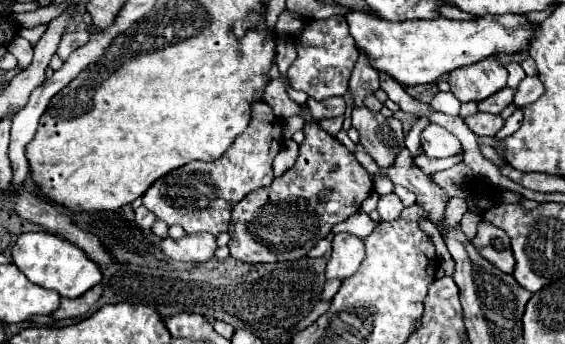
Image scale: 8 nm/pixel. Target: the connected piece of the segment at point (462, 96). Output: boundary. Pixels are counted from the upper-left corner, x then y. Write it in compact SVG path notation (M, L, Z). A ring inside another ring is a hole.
M492 54L486 60L470 66L456 68L454 72L448 74L450 92L460 102L470 102L470 100L480 102L492 96L494 92L502 90L506 86L506 80L508 80L508 72L500 64L498 54Z

